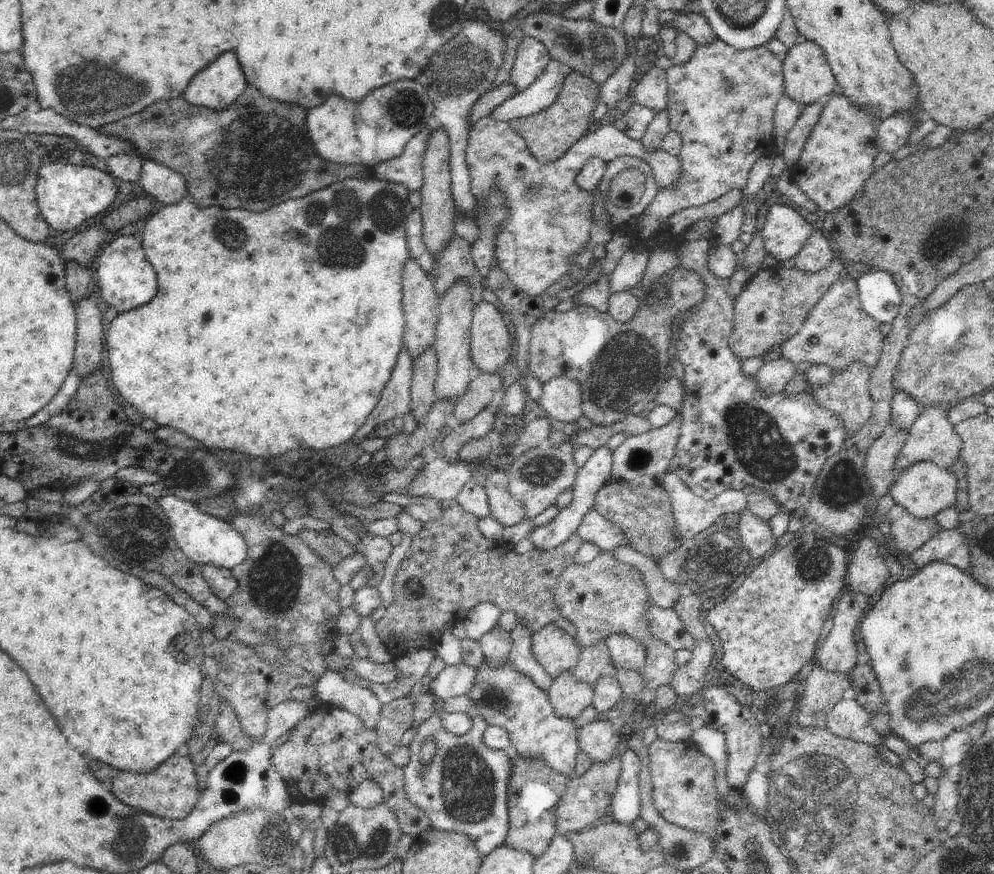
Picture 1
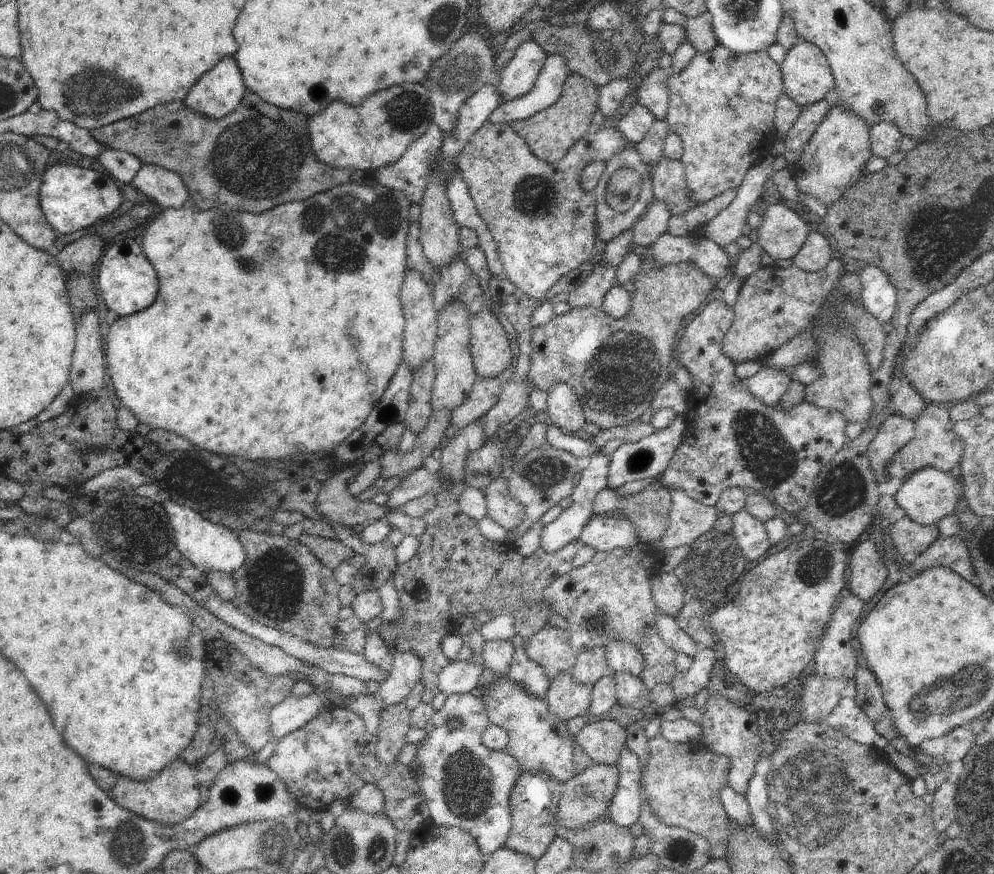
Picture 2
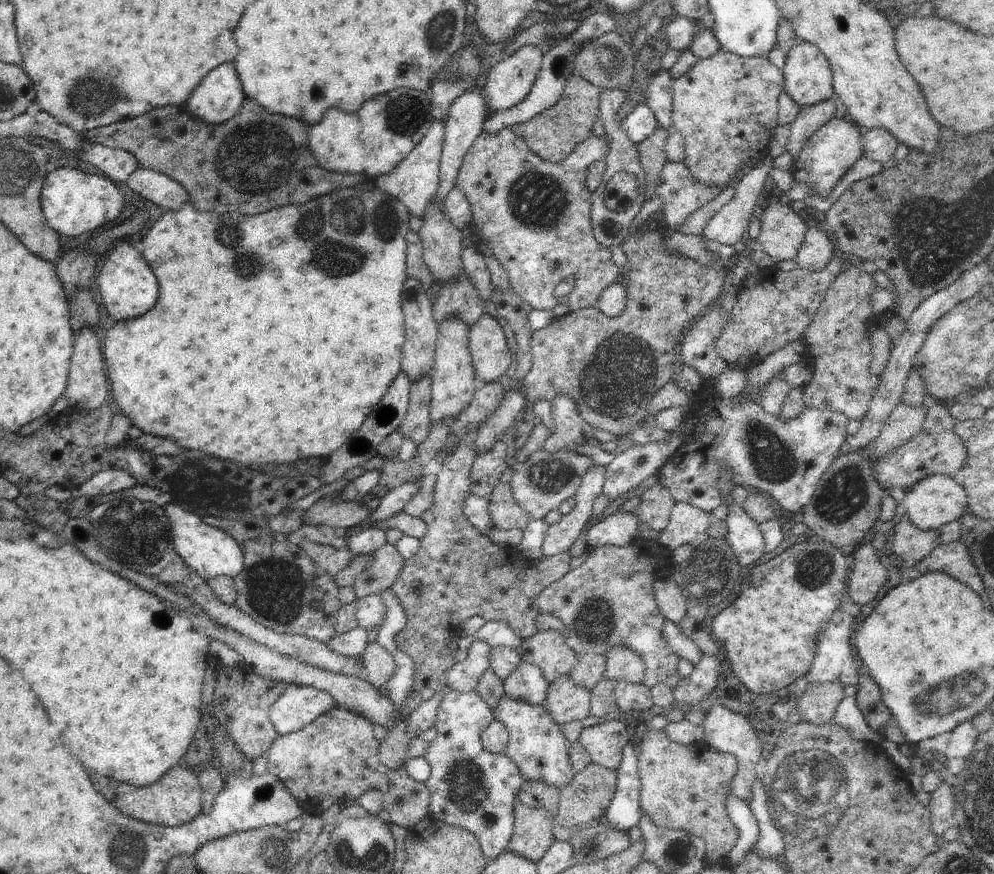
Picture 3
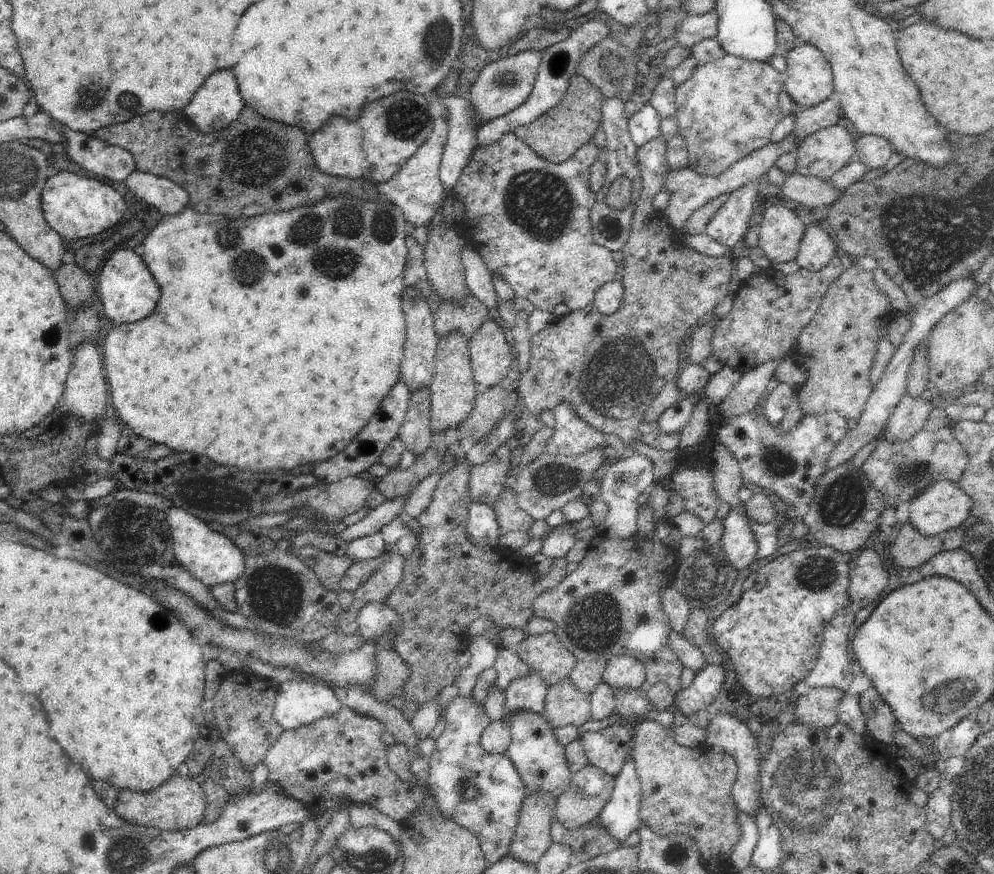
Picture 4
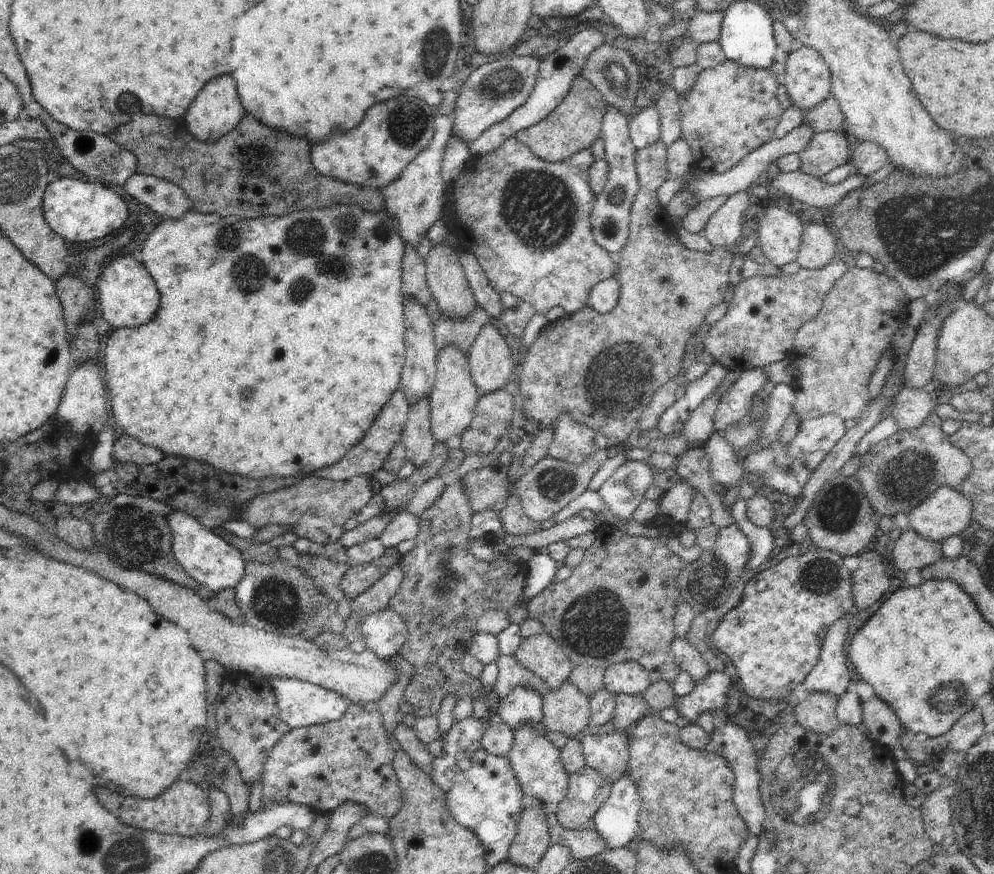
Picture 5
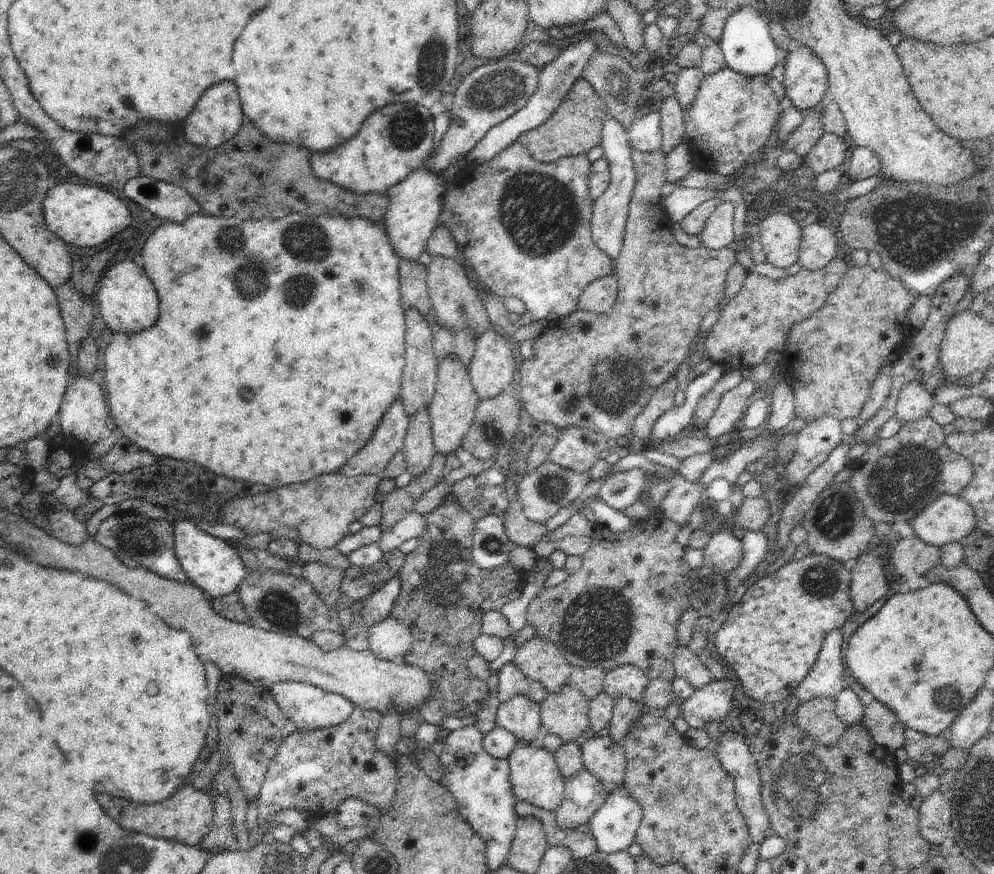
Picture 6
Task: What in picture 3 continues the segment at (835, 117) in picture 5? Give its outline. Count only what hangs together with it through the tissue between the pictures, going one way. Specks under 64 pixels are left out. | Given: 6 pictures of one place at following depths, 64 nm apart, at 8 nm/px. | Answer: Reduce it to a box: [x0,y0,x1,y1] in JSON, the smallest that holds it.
[787,96,836,160]

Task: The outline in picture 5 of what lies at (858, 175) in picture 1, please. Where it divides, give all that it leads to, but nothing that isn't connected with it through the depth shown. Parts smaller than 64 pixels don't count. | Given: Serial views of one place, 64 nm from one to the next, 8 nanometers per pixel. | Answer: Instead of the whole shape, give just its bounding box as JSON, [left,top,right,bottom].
[799,131,850,178]

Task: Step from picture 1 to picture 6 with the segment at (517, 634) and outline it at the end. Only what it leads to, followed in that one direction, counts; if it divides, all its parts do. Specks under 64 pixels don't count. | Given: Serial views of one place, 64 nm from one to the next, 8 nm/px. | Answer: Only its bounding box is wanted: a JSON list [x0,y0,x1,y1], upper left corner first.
[496,696,540,744]

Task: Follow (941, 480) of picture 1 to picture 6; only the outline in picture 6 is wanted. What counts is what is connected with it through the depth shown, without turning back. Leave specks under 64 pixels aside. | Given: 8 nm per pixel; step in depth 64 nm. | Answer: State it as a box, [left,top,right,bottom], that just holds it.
[911,494,978,548]

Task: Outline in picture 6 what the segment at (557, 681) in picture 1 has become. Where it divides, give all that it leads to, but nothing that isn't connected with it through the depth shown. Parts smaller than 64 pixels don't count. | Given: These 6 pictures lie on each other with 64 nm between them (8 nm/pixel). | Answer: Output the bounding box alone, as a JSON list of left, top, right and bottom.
[540,684,590,743]

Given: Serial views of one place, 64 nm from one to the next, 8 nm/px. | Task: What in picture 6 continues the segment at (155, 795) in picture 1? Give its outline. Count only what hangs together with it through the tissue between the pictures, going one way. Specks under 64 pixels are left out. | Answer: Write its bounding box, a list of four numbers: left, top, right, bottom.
[118,785,214,846]

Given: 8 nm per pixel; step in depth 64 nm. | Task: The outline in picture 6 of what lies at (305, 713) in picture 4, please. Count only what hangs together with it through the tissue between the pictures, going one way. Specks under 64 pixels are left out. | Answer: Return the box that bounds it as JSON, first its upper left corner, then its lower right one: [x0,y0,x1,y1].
[270,682,356,730]

